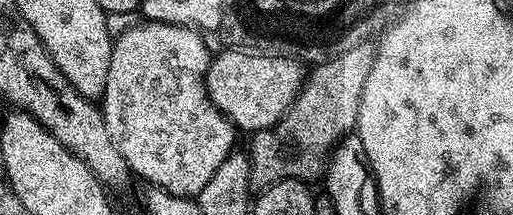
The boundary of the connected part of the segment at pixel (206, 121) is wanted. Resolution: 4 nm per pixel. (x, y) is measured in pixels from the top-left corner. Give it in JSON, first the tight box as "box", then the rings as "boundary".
{"box":[100,20,236,199],"boundary":[[[142,20],[139,23],[139,26],[128,27],[119,38],[117,35],[113,39],[114,47],[108,64],[108,80],[104,84],[104,92],[100,99],[104,124],[108,124],[108,133],[111,134],[117,150],[120,151],[120,156],[124,156],[124,160],[130,165],[131,175],[138,177],[139,174],[144,181],[150,182],[146,184],[169,194],[175,194],[181,198],[197,199],[198,194],[204,188],[204,184],[208,184],[208,180],[212,180],[216,168],[220,168],[220,164],[236,150],[236,146],[234,146],[234,134],[236,135],[234,123],[228,121],[225,114],[217,110],[211,104],[210,97],[206,95],[206,69],[210,66],[212,50],[206,47],[206,42],[202,39],[205,37],[193,26],[177,26],[175,22],[152,22],[149,20]]]}

